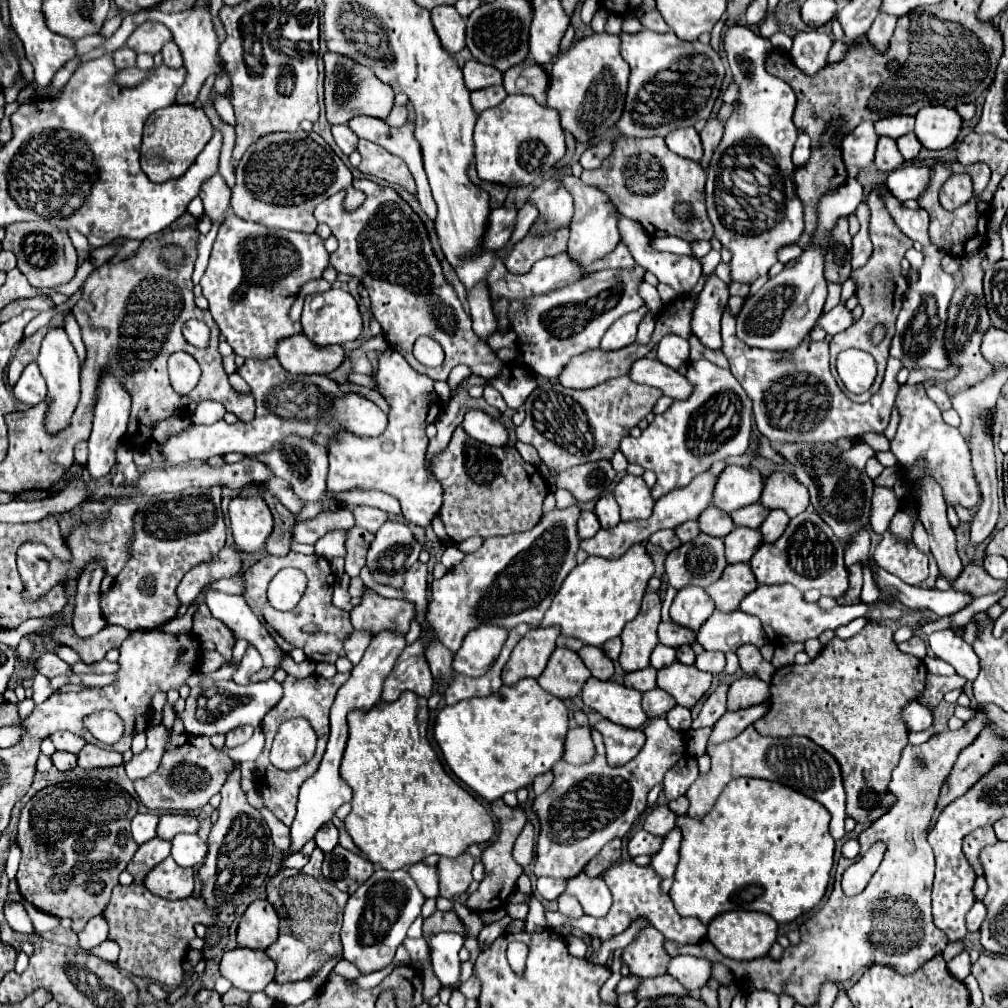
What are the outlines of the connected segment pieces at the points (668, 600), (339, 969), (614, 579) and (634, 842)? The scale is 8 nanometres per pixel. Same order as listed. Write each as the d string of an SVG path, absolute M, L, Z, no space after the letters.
M665 584L664 587L665 587L666 594L662 602L661 618L663 621L671 621L670 615L669 615L669 609L677 593L677 590L674 589L669 584Z
M342 959L342 961L332 969L332 973L338 973L338 975L348 977L348 979L356 979L356 977L360 977L360 973L356 971L356 965L354 965L354 963L348 963L346 959Z
M636 543L614 561L604 561L602 557L588 557L584 563L576 565L570 571L568 579L564 579L550 609L544 615L542 627L560 625L562 635L576 637L584 641L584 645L600 647L604 641L618 637L624 625L638 615L640 601L652 575L654 563L642 543Z
M638 831L630 841L628 841L628 853L632 857L636 855L654 855L660 849L660 843L664 837L652 837L646 831Z

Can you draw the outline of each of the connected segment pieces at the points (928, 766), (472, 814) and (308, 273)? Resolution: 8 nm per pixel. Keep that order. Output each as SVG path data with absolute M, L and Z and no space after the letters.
M978 711L974 721L968 721L958 731L944 731L938 737L914 747L906 745L900 763L892 771L890 789L898 797L896 805L874 821L866 831L858 835L860 857L870 849L874 841L886 843L886 855L878 871L868 881L866 889L854 897L844 895L840 889L842 873L856 861L840 857L836 867L836 881L828 901L822 909L802 923L802 939L798 945L784 949L782 957L774 961L770 955L752 961L736 961L722 957L714 945L702 941L698 945L678 945L664 941L666 953L676 955L696 955L706 957L712 963L722 963L734 973L734 981L742 993L752 993L756 989L768 989L776 995L788 993L796 1003L808 1007L818 1001L820 985L824 981L846 983L866 965L890 965L898 973L912 973L924 965L932 955L938 955L948 945L946 935L934 927L930 915L930 889L934 879L934 855L926 841L926 827L930 823L930 809L936 805L938 791L946 781L952 765L956 763L960 751L968 747L984 727L984 713Z
M404 691L394 703L378 703L370 711L352 711L348 715L350 737L344 751L340 775L352 789L352 811L344 819L346 831L352 837L354 845L368 857L370 863L396 871L424 861L428 855L458 857L472 843L484 845L494 837L494 821L466 789L462 789L438 761L434 749L426 739L428 727L428 707L424 697L416 697L412 691Z
M228 213L200 285L208 299L208 311L236 355L264 361L276 355L280 339L302 332L301 323L292 321L288 311L302 285L322 277L328 257L324 241L316 233L268 229Z

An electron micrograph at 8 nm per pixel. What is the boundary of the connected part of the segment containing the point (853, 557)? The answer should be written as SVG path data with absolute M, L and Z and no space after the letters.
M862 529L846 547L846 567L850 567L856 561L862 561L864 565L868 565L868 551L870 551L870 533L866 529Z

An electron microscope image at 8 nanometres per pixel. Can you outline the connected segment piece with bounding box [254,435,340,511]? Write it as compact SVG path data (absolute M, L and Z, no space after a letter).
M290 435L290 439L284 439L284 443L280 443L280 447L276 447L276 451L268 451L268 455L254 455L254 459L264 463L272 471L272 475L290 481L294 493L300 499L304 499L304 503L324 501L328 505L328 511L338 509L340 503L334 499L326 499L326 495L324 495L326 475L328 475L328 451L326 451L326 447L320 447L316 441L300 437L300 435Z

